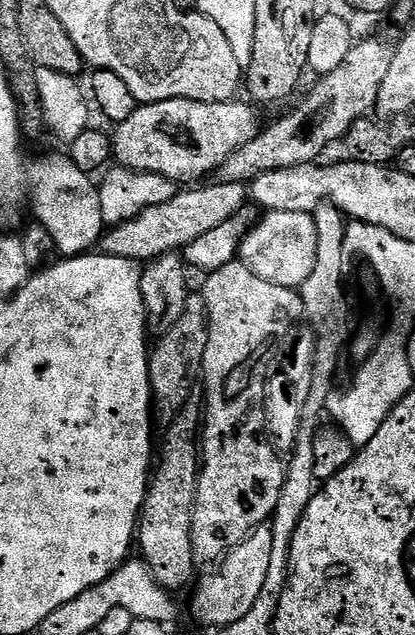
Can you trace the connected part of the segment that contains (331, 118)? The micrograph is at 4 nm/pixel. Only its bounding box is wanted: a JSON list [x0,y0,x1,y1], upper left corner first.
[215,39,393,184]

